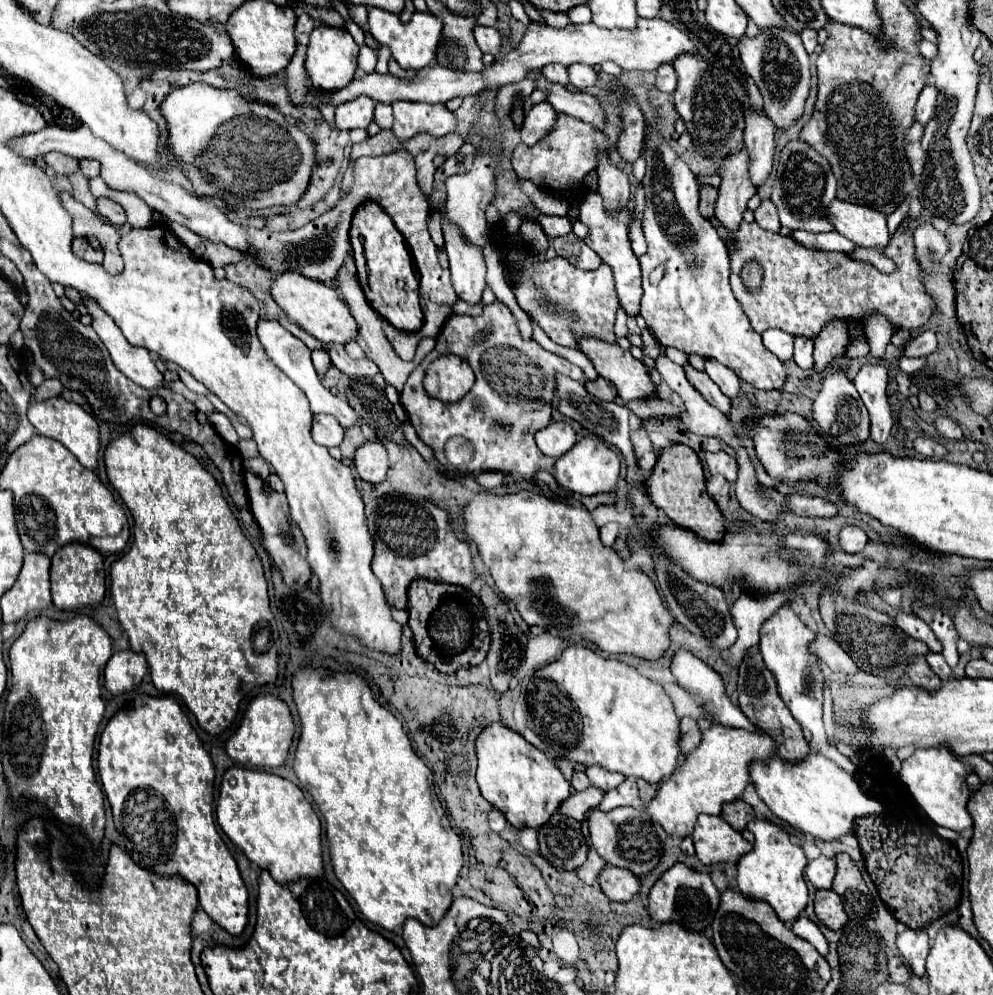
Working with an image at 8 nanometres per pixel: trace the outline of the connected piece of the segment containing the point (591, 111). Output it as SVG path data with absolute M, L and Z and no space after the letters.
M542 71L540 73L528 73L528 79L536 81L536 89L546 93L546 101L552 105L556 113L564 113L570 117L576 117L584 123L590 123L596 129L604 129L604 111L600 107L600 101L596 97L584 95L580 91L572 93L564 85L556 85L548 81Z

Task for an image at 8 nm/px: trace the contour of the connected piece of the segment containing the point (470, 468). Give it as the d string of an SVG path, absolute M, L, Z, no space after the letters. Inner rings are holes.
M494 301L486 305L484 313L478 317L452 315L446 321L444 329L436 337L436 347L408 377L404 391L400 393L400 403L404 405L418 437L434 449L436 459L446 469L450 467L450 463L446 459L444 447L448 439L462 435L474 445L474 457L470 463L462 463L458 471L474 475L484 471L502 471L512 477L530 481L532 485L538 485L538 471L554 473L554 461L546 461L546 457L540 453L534 441L534 433L552 421L558 375L566 375L574 381L586 381L586 375L578 365L546 351L534 339L524 339L508 305L504 305L502 301ZM480 329L488 329L488 337L486 341L476 343L474 337L476 333L480 333ZM450 353L466 359L476 375L474 387L456 403L444 403L424 391L424 375L428 365ZM496 419L512 423L512 429L508 433L492 431L492 423Z

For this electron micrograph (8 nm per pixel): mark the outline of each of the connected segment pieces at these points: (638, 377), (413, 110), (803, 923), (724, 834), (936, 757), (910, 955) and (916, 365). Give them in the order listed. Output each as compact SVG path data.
M580 337L580 351L592 361L600 377L610 381L624 401L652 397L656 387L646 367L618 343L596 341L596 337Z
M396 101L392 109L394 109L392 131L400 141L406 141L420 131L428 131L434 137L444 137L446 133L452 133L456 127L454 115L444 105Z
M800 915L796 921L792 921L790 929L792 929L798 937L810 941L822 957L828 955L828 941L826 941L824 933L822 933L820 927L818 927L814 921L810 921L806 915Z
M700 815L692 833L696 855L704 865L736 863L752 845L722 817Z
M920 749L906 761L902 761L900 779L912 793L914 801L922 807L922 811L940 827L952 829L952 831L968 831L972 829L972 817L966 811L966 801L970 795L970 789L964 781L964 775L972 769L960 761L956 761L948 749Z
M906 929L902 933L898 933L896 937L896 947L900 951L900 955L906 959L906 963L910 965L912 973L916 975L924 975L924 963L930 951L930 939L926 935L926 929Z
M902 355L900 361L898 361L898 365L900 365L902 371L906 371L906 373L914 373L914 371L918 371L920 367L924 367L924 357L914 359L914 357L906 357L906 355Z

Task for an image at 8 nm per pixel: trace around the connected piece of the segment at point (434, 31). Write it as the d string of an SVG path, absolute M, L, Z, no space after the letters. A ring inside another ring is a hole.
M372 7L368 11L368 27L370 27L372 37L380 45L386 45L390 49L392 57L404 70L420 70L432 64L436 58L436 47L441 39L442 22L438 21L432 13L415 11L408 23L402 23L396 13Z

